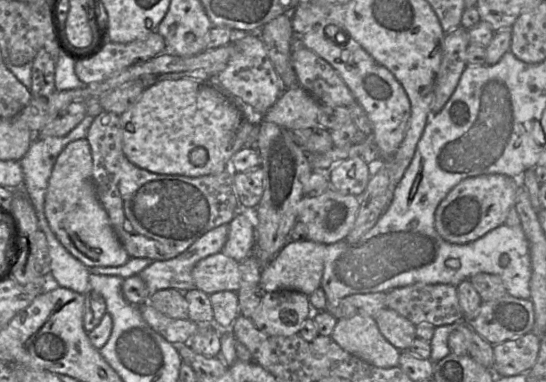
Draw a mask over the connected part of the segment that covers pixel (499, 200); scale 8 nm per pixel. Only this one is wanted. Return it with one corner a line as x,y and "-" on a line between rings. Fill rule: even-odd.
486,174
465,178
454,186
435,211
435,228
439,235
453,244
477,240
505,223
509,210
515,206
519,178
503,174

